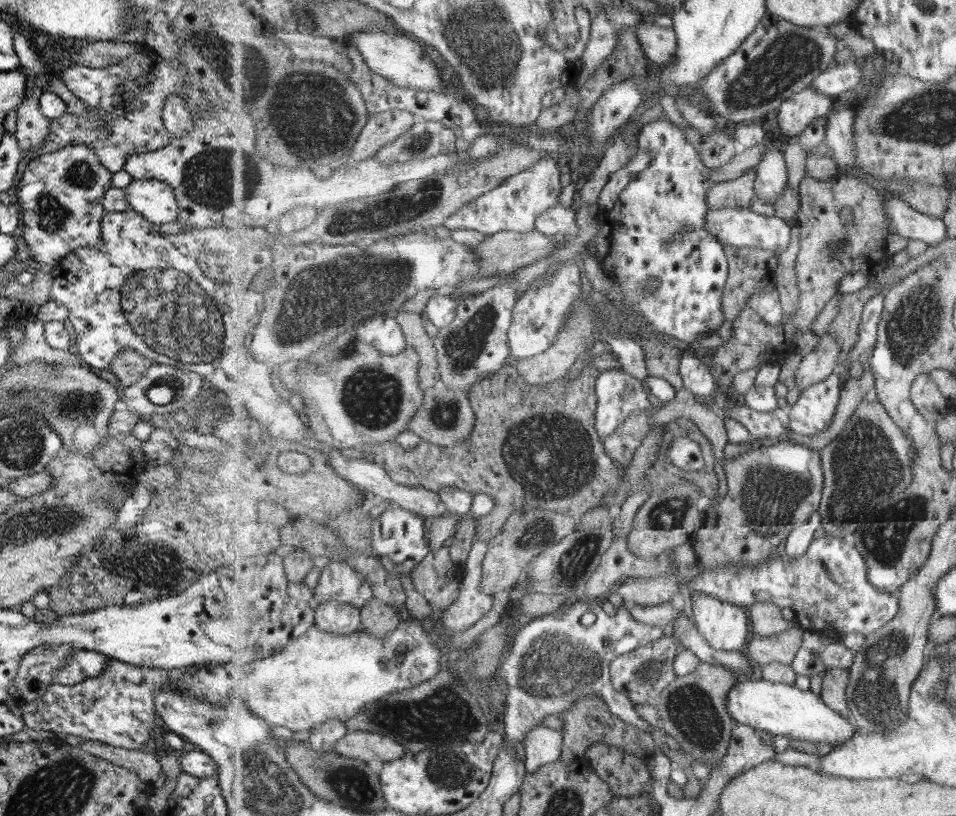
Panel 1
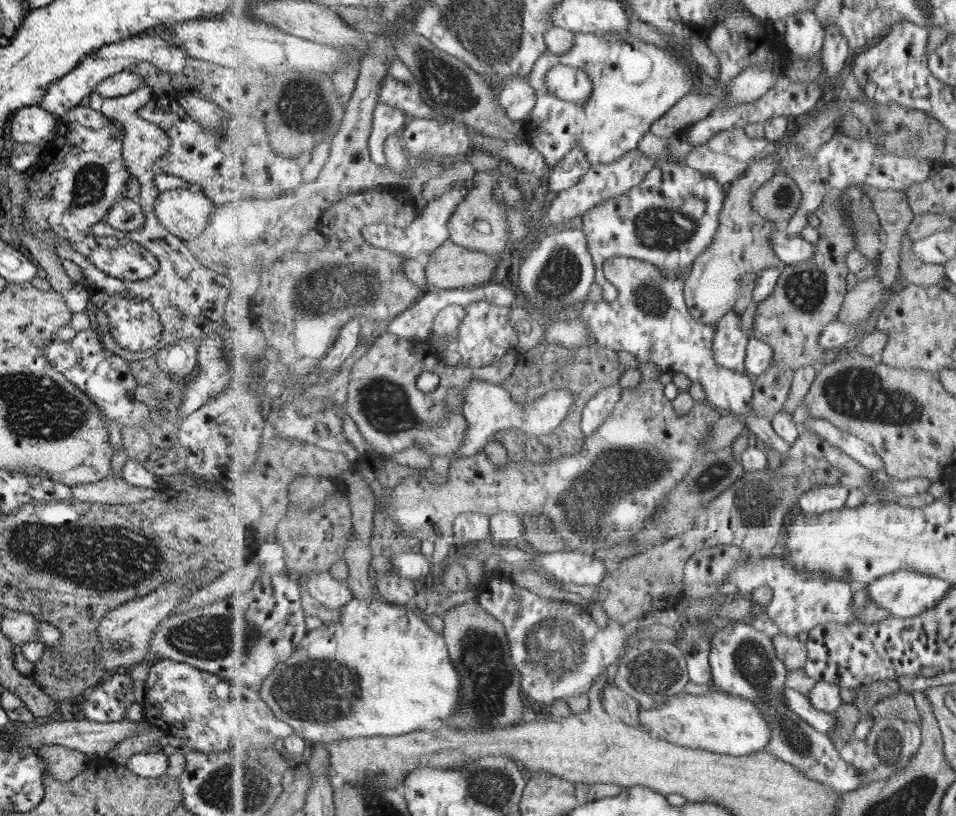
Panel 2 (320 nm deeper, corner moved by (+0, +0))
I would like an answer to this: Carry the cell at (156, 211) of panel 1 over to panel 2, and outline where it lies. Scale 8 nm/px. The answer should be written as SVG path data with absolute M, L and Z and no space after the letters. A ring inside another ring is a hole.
M181 187L158 191L153 205L154 215L160 224L163 225L163 228L184 242L197 237L203 231L214 207L215 205L212 203L212 200L207 198L201 190L190 192L188 189Z

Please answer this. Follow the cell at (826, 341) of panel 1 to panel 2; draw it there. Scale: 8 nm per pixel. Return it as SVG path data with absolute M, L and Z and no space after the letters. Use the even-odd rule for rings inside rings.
M877 272L866 281L858 282L853 290L848 291L844 306L837 319L856 325L867 320L869 314L881 302L885 290L881 286L881 276Z

